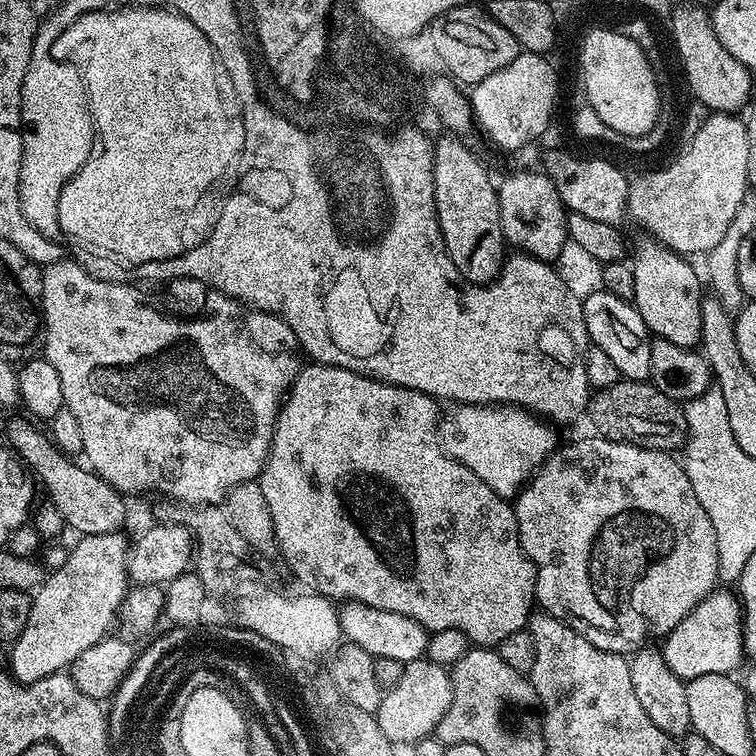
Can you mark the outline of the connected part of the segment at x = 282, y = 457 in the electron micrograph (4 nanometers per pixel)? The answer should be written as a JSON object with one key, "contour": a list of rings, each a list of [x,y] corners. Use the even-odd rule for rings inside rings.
{"contour":[[[305,363],[281,403],[280,413],[276,416],[276,428],[272,431],[268,460],[264,463],[258,481],[275,524],[279,555],[284,555],[289,570],[302,583],[309,584],[307,587],[313,593],[333,602],[365,604],[414,618],[414,622],[428,629],[429,633],[462,630],[462,634],[466,634],[473,645],[495,646],[507,635],[527,629],[534,612],[536,567],[525,554],[520,541],[515,507],[505,497],[494,494],[494,490],[490,490],[490,486],[486,486],[486,482],[482,482],[474,470],[449,456],[440,445],[438,421],[442,412],[436,408],[439,408],[437,401],[418,390],[387,384],[342,366]]]}

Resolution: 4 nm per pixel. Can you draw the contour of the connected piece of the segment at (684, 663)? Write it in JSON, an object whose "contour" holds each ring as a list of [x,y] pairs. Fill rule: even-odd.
{"contour":[[[714,590],[678,626],[662,640],[666,666],[685,682],[702,674],[732,674],[744,655],[744,618],[742,605],[735,595]]]}

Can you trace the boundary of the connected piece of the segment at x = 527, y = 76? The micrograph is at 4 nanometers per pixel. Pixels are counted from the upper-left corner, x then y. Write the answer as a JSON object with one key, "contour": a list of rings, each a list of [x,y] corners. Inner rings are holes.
{"contour":[[[521,54],[510,62],[510,66],[502,66],[502,70],[494,70],[490,78],[482,78],[470,92],[472,115],[477,129],[484,131],[484,136],[496,148],[504,152],[516,152],[536,140],[548,128],[552,120],[554,103],[551,100],[551,78],[554,70],[550,66],[542,66],[540,60],[528,58]]]}

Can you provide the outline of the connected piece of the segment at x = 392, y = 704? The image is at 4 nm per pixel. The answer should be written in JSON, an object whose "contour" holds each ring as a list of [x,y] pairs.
{"contour":[[[427,658],[411,660],[404,665],[404,673],[402,678],[398,678],[398,683],[381,695],[380,705],[374,715],[386,739],[396,746],[415,746],[435,733],[438,722],[442,722],[446,710],[450,710],[451,697],[452,678],[449,669]]]}

